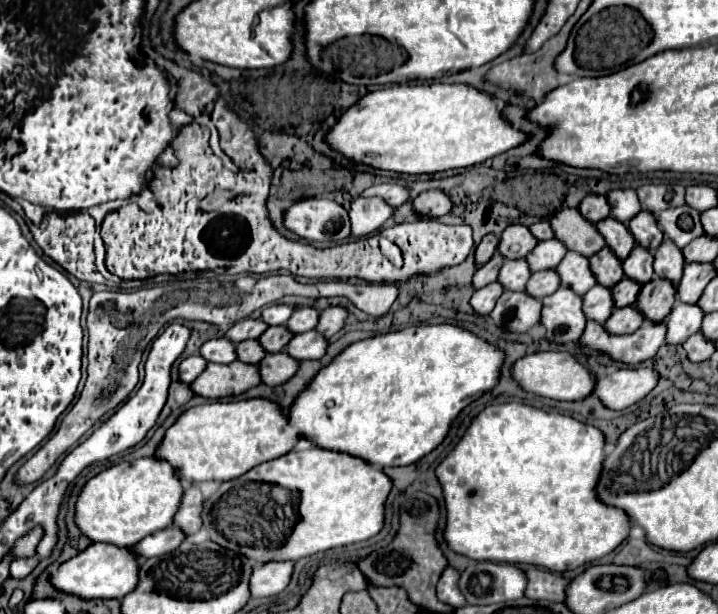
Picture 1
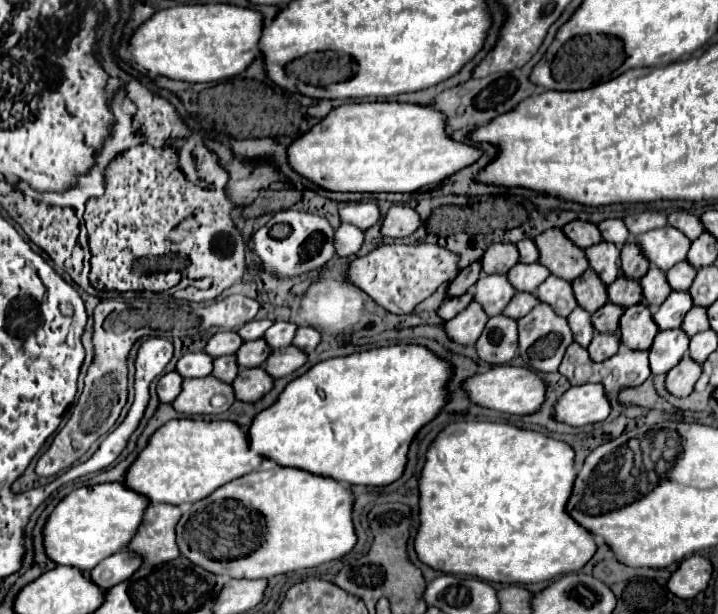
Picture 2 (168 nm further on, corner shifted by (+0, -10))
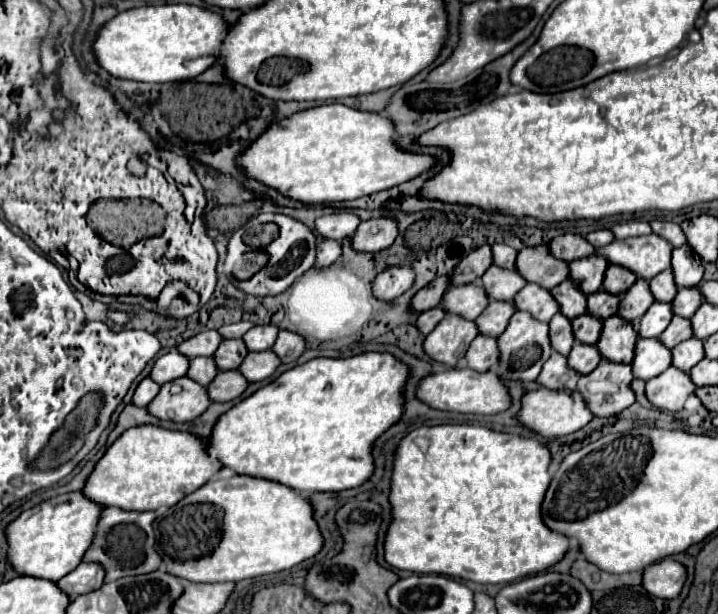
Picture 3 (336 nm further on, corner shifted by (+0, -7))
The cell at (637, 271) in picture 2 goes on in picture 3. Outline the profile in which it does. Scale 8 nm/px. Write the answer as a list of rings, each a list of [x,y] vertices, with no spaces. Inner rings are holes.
[[[609,265],[605,279],[603,279],[603,289],[607,289],[607,293],[623,295],[635,281],[637,281],[637,277],[631,271],[627,271],[619,265]]]

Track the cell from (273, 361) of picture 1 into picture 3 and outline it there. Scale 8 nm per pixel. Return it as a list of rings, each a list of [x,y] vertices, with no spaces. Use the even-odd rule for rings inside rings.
[[[219,371],[215,379],[207,385],[207,395],[211,395],[211,401],[233,401],[237,399],[249,383],[243,375],[237,371]]]

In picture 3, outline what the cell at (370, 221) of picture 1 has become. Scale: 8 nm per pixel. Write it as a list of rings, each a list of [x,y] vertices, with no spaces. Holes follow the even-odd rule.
[[[331,239],[321,241],[321,243],[319,243],[319,253],[315,255],[315,257],[317,257],[317,259],[315,259],[315,267],[317,267],[317,269],[327,267],[327,265],[331,265],[339,255],[341,255],[341,247],[339,247],[337,241],[331,241]]]

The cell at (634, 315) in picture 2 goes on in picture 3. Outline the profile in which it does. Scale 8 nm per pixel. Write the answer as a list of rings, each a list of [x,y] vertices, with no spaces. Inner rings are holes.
[[[615,315],[603,321],[597,347],[599,347],[599,353],[603,353],[605,361],[631,363],[635,341],[637,341],[637,331],[633,329],[633,325]]]

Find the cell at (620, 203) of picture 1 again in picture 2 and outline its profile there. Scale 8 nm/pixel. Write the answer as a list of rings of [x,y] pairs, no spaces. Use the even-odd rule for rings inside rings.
[[[609,218],[609,220],[603,220],[603,222],[599,224],[599,230],[601,230],[603,240],[613,242],[613,244],[617,244],[619,248],[629,240],[627,226],[623,224],[621,218]]]

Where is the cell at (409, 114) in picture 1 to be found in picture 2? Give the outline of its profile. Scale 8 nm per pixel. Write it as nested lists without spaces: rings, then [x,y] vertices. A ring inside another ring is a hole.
[[[343,104],[289,148],[293,170],[335,192],[415,192],[479,162],[483,150],[451,138],[443,112],[429,104]]]

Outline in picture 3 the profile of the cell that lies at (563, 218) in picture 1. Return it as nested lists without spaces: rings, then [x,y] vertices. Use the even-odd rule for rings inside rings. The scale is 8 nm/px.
[[[547,245],[525,247],[517,253],[515,271],[527,281],[537,283],[543,289],[553,289],[567,279],[569,267],[565,261],[551,257]]]

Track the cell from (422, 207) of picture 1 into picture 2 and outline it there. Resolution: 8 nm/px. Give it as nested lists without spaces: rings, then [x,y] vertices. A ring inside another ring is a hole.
[[[393,206],[383,218],[381,232],[391,238],[403,238],[403,236],[411,236],[421,224],[423,222],[419,212],[413,210],[411,206]]]

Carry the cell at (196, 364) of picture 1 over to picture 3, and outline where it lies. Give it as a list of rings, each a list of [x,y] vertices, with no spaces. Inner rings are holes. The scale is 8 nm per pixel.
[[[145,377],[145,379],[137,385],[137,389],[135,389],[133,397],[131,397],[131,403],[137,405],[137,407],[145,407],[145,405],[157,395],[157,391],[159,391],[159,385],[157,385],[155,381],[151,381],[149,377]]]

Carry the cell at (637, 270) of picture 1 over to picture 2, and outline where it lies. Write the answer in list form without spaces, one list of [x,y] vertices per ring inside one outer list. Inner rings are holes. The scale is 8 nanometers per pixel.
[[[623,274],[613,284],[609,284],[607,294],[609,294],[609,300],[613,304],[625,306],[625,308],[639,304],[643,300],[641,282],[639,280],[627,280],[627,276],[623,276]]]

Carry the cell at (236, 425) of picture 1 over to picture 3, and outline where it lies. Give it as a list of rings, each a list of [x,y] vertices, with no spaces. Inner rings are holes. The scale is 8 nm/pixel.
[[[141,425],[127,429],[115,443],[105,451],[105,455],[95,463],[95,469],[85,481],[81,493],[99,505],[105,507],[119,507],[123,511],[155,511],[159,507],[173,507],[185,495],[199,489],[213,473],[217,473],[221,465],[207,455],[207,445],[189,433],[169,431],[155,425]]]

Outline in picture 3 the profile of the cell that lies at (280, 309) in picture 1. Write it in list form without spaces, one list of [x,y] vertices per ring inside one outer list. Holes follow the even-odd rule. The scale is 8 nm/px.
[[[239,321],[239,323],[229,323],[229,325],[221,325],[217,331],[223,339],[239,339],[243,337],[243,333],[247,329],[251,329],[253,323],[247,323],[247,321]]]

